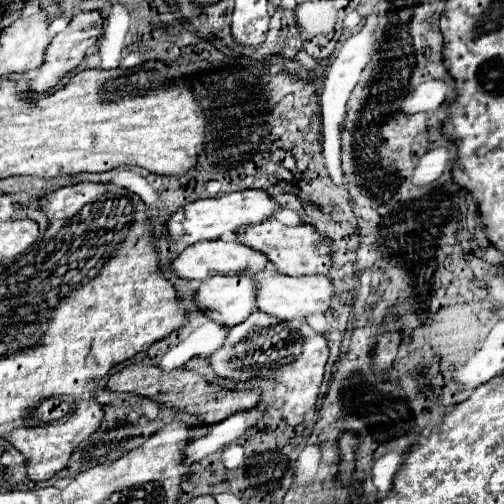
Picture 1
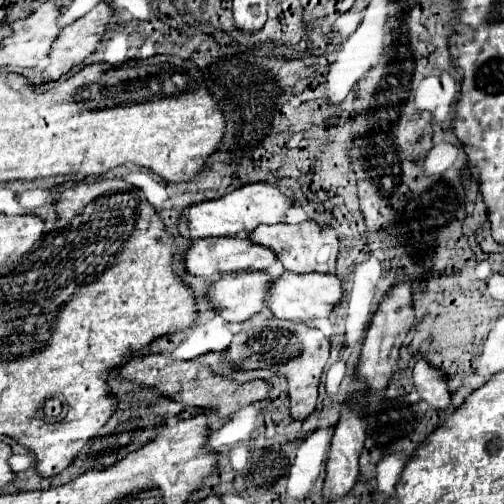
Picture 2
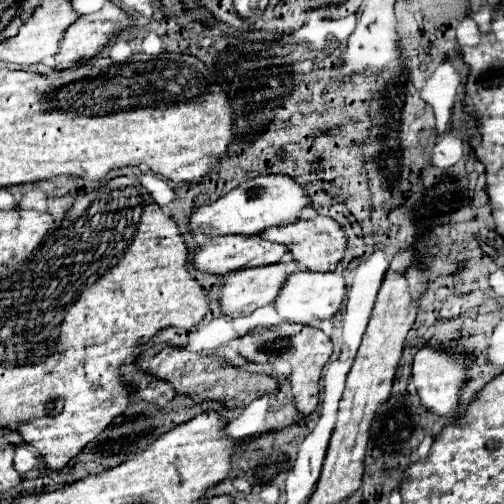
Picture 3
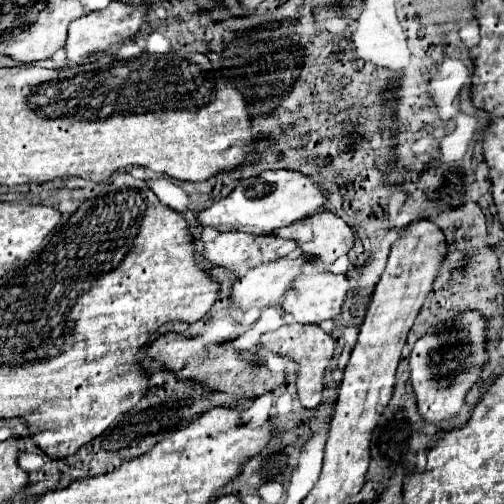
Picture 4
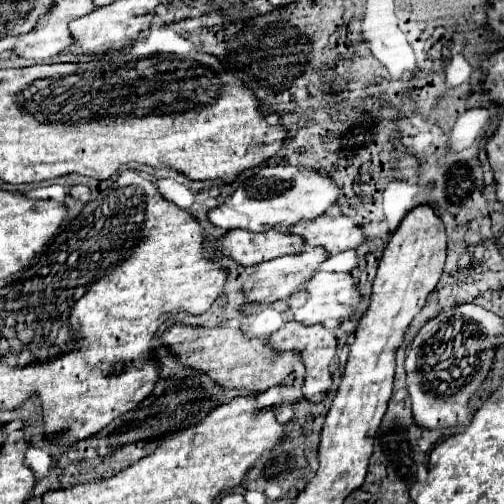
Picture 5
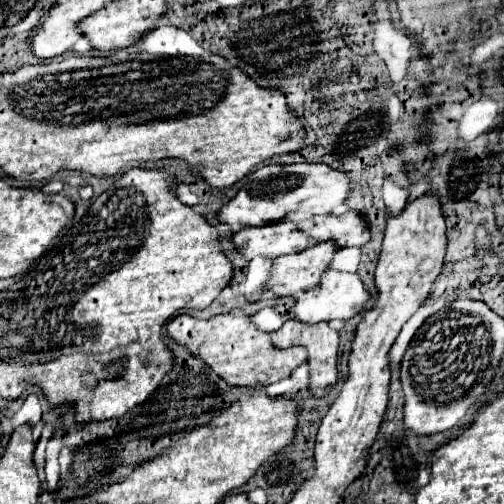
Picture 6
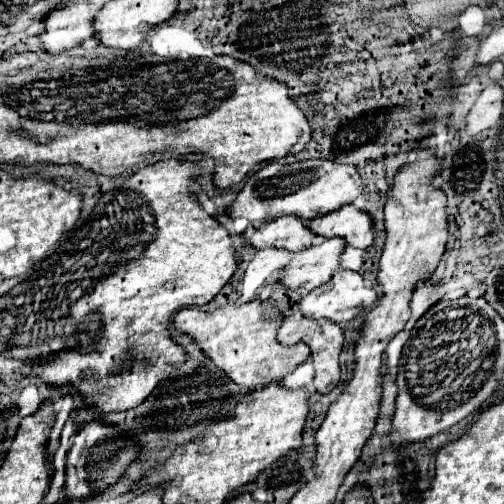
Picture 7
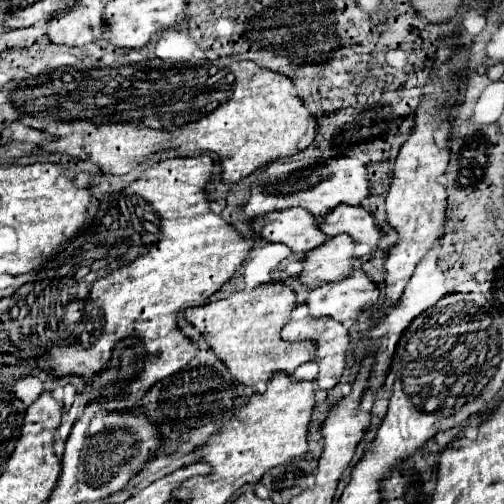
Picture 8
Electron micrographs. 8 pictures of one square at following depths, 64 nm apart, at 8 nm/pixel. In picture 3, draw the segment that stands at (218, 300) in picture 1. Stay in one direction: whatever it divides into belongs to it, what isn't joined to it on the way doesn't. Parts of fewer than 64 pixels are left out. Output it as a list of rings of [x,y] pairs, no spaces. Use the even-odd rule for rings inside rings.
[[[286,262],[226,274],[220,294],[222,312],[238,318],[250,314],[260,306],[272,304],[276,300],[276,294],[280,294],[280,288],[284,286],[288,274],[290,272]]]

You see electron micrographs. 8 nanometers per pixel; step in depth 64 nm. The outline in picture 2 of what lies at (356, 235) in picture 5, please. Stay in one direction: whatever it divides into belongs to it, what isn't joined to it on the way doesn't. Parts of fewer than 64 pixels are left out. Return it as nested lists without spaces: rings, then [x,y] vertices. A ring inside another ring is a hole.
[[[306,220],[300,224],[274,224],[274,226],[260,226],[250,234],[250,240],[262,246],[272,248],[286,270],[292,272],[336,272],[336,260],[340,254],[340,240],[332,226],[320,226],[314,220]]]

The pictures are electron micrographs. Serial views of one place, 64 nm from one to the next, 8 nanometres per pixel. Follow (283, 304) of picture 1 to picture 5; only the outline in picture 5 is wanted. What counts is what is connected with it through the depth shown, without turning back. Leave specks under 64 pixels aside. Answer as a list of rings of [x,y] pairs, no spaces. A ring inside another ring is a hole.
[[[318,272],[308,284],[304,284],[300,290],[296,290],[290,296],[290,310],[294,314],[294,320],[310,326],[310,324],[322,324],[330,318],[336,318],[336,320],[348,318],[356,312],[360,302],[362,302],[362,294],[350,274]]]

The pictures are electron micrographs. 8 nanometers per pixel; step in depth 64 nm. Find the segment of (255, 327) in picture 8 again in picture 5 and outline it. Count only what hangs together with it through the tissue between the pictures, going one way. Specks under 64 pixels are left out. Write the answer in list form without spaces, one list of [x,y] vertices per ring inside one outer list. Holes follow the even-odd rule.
[[[174,324],[170,326],[160,342],[160,346],[168,346],[174,354],[178,354],[184,362],[184,366],[200,368],[210,374],[212,380],[216,380],[220,386],[226,388],[238,388],[246,390],[250,394],[264,392],[280,382],[290,374],[292,366],[300,360],[300,352],[276,352],[266,342],[258,338],[246,338],[242,328],[232,326],[186,326],[186,324]]]

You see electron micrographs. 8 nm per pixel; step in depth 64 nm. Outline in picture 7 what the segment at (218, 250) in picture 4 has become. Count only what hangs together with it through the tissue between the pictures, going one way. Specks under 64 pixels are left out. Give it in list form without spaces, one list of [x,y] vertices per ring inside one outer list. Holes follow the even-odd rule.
[[[278,216],[274,220],[248,224],[244,230],[244,244],[254,248],[288,248],[292,252],[306,250],[314,246],[318,238],[314,232],[308,232],[308,222],[296,216]]]

